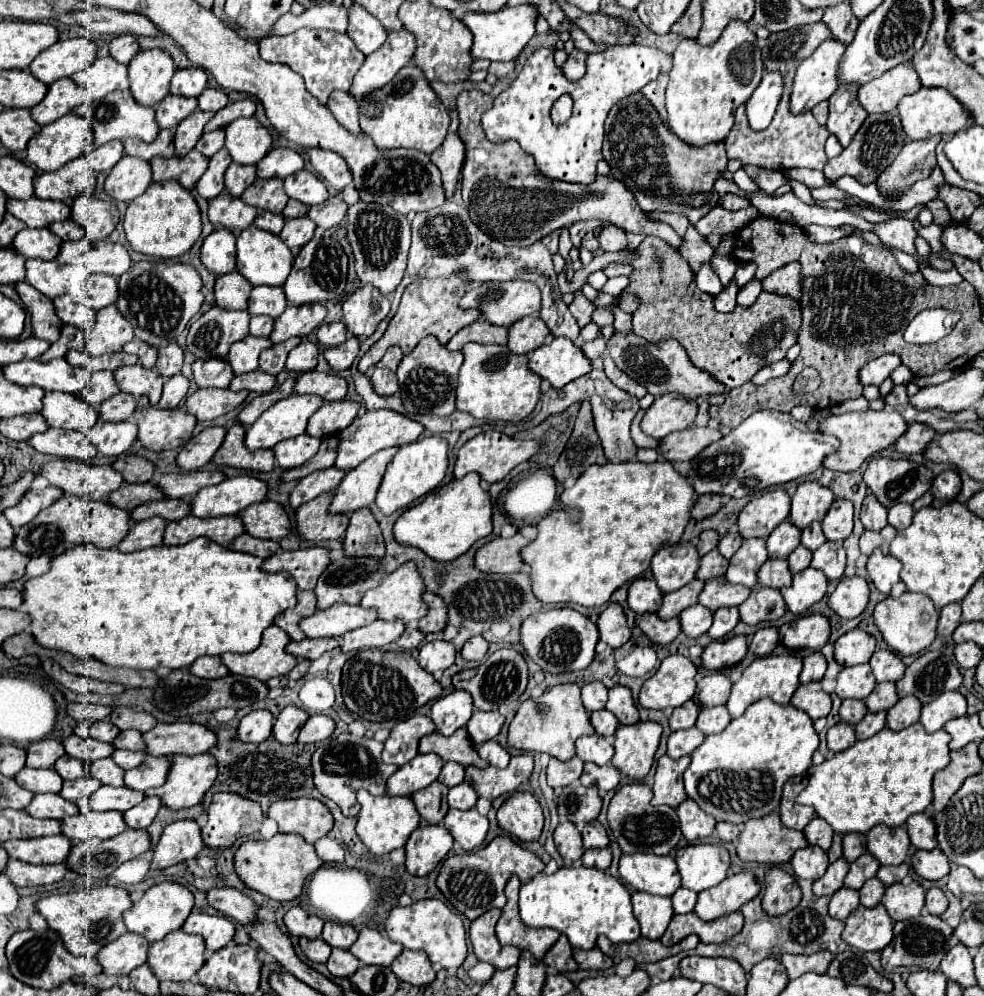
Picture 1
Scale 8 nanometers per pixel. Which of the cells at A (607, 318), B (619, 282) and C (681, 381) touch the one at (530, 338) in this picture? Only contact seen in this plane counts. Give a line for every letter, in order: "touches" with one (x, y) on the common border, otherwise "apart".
A: apart
B: apart
C: apart

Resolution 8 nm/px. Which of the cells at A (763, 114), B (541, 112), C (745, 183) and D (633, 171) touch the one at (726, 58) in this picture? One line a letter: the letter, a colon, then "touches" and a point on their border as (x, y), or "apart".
A: touches (756, 87)
B: touches (671, 64)
C: apart
D: touches (684, 142)

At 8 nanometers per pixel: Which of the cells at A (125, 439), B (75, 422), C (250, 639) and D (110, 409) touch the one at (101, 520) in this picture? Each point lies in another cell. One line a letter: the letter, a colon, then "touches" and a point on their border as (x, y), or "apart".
A: apart
B: apart
C: touches (84, 544)
D: apart

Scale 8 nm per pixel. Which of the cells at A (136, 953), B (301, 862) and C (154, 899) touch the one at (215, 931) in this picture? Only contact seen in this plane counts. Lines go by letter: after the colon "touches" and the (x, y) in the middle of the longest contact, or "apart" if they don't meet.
A: apart
B: apart
C: touches (185, 921)

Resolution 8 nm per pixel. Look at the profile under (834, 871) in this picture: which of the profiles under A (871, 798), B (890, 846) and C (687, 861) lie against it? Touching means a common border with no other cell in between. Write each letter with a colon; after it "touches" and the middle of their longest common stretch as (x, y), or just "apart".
A: apart
B: apart
C: apart

